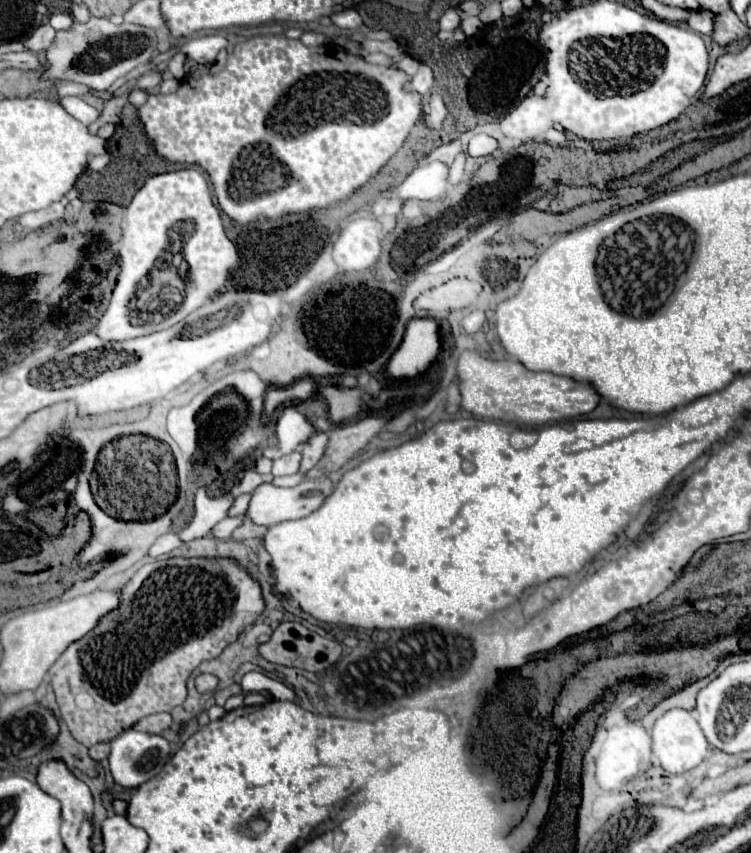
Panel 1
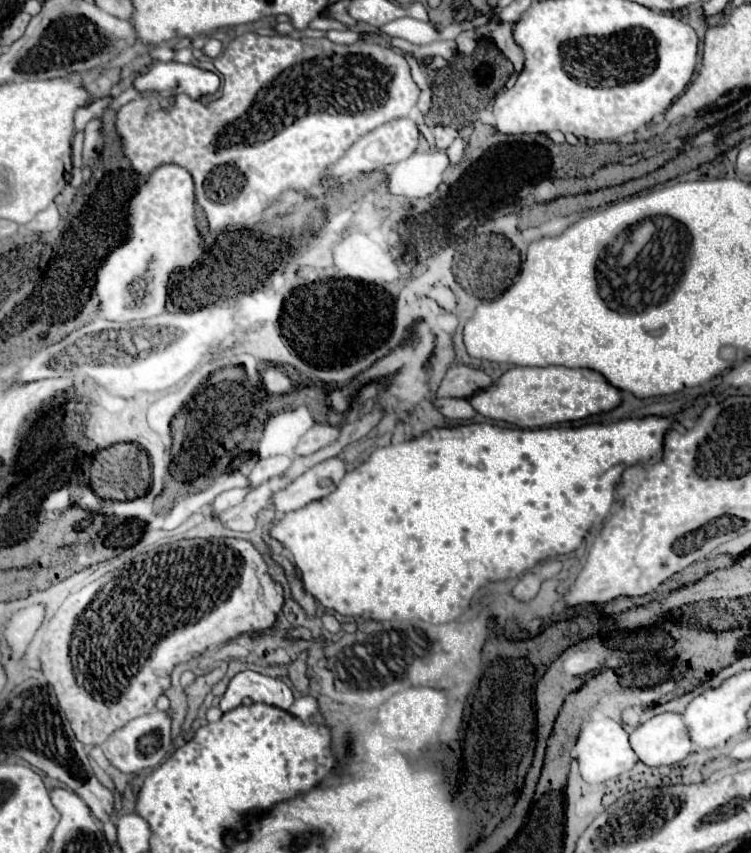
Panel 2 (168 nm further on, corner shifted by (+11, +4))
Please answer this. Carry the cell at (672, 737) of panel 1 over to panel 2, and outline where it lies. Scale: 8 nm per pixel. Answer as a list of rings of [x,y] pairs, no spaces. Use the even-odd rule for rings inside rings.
[[[675,712],[640,719],[639,726],[631,730],[629,742],[639,760],[647,766],[671,766],[691,754],[689,732],[681,714]]]

